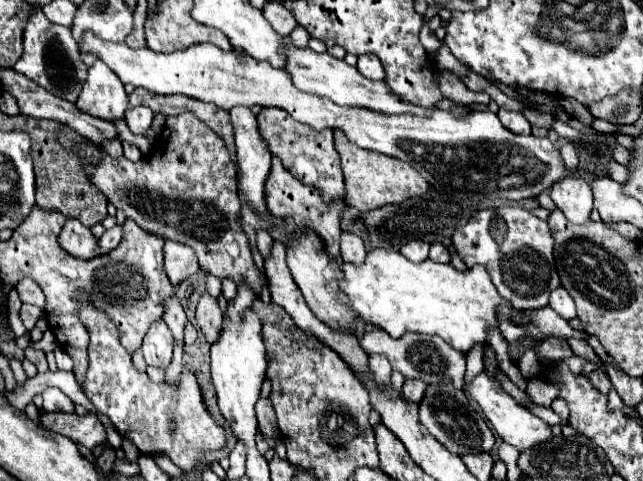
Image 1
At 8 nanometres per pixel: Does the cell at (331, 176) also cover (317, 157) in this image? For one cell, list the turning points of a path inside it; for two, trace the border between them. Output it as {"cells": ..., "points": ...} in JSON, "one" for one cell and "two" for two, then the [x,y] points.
{"cells":"one","points":[[326,162]]}

